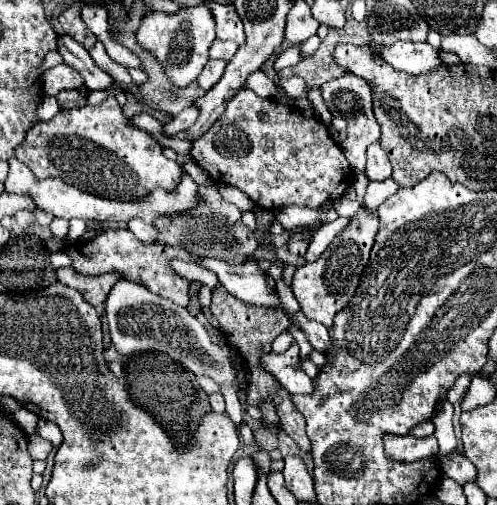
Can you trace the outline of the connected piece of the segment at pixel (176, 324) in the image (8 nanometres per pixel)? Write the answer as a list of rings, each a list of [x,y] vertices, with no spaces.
[[[123,281],[111,287],[107,297],[107,323],[111,333],[111,343],[119,355],[129,357],[141,351],[155,351],[165,353],[179,361],[185,369],[193,371],[195,375],[211,377],[219,387],[227,403],[227,415],[233,423],[241,421],[241,403],[237,397],[237,381],[235,381],[235,357],[239,355],[237,349],[229,343],[215,345],[207,329],[193,317],[185,307],[149,291],[143,285]]]

